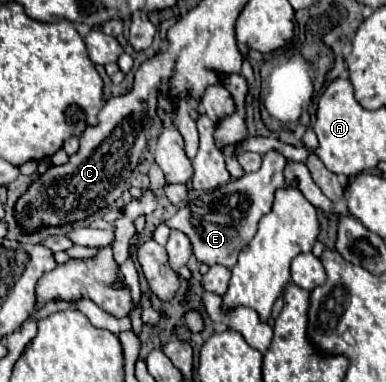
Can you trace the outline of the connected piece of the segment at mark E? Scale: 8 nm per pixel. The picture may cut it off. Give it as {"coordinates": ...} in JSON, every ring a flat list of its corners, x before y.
{"coordinates":[[276,151,266,153,262,167,258,171,244,173,240,179,232,179,226,185,210,193,202,193,200,197,188,201,184,207,176,211,176,215,168,221,168,225,174,225,174,229,190,237,192,251,200,263,206,263,206,265,220,263,226,267,234,267,238,253,254,237,260,217,270,213,274,191,286,185,284,175,282,175,284,165,286,165,286,159,280,153]]}

